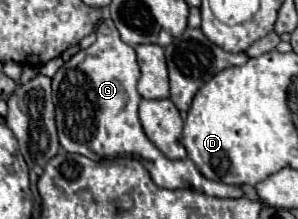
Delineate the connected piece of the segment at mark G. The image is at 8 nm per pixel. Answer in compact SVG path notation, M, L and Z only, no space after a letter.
M103 19L95 33L97 41L85 51L75 53L53 77L53 103L57 109L61 147L69 153L81 155L93 151L99 157L133 155L143 161L153 161L153 181L165 189L191 187L213 197L241 197L243 193L239 187L201 177L189 157L173 161L147 139L137 117L141 95L137 93L139 65L135 59L135 49L121 41L111 19Z

